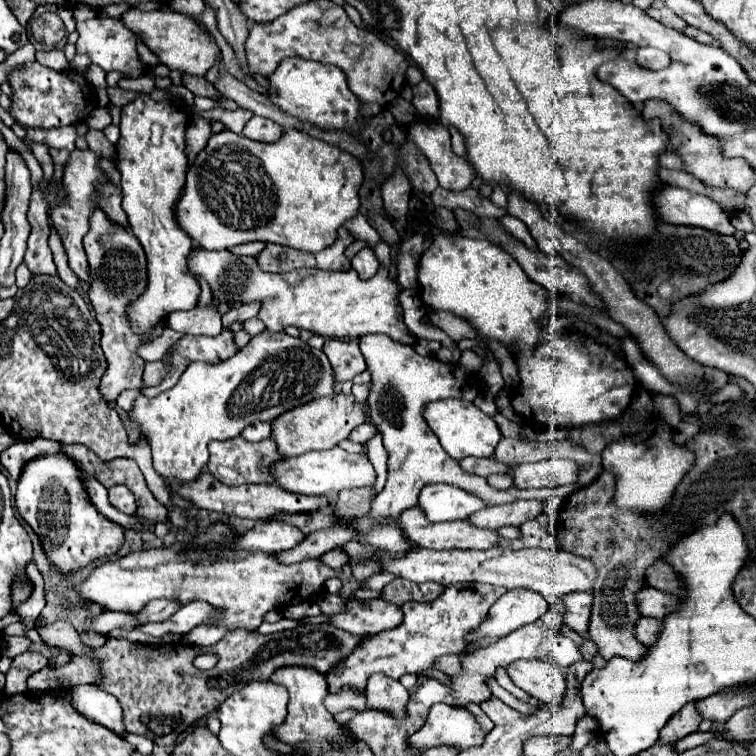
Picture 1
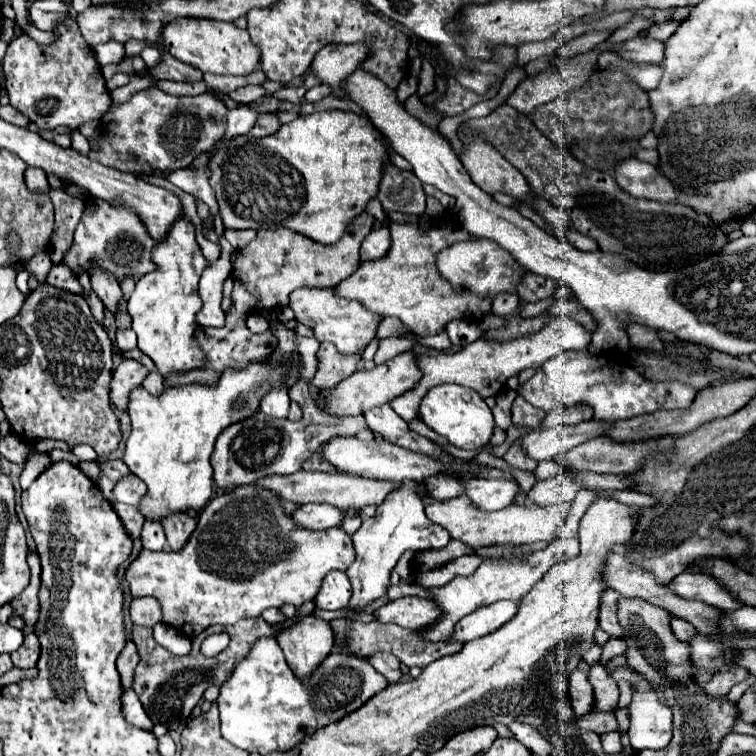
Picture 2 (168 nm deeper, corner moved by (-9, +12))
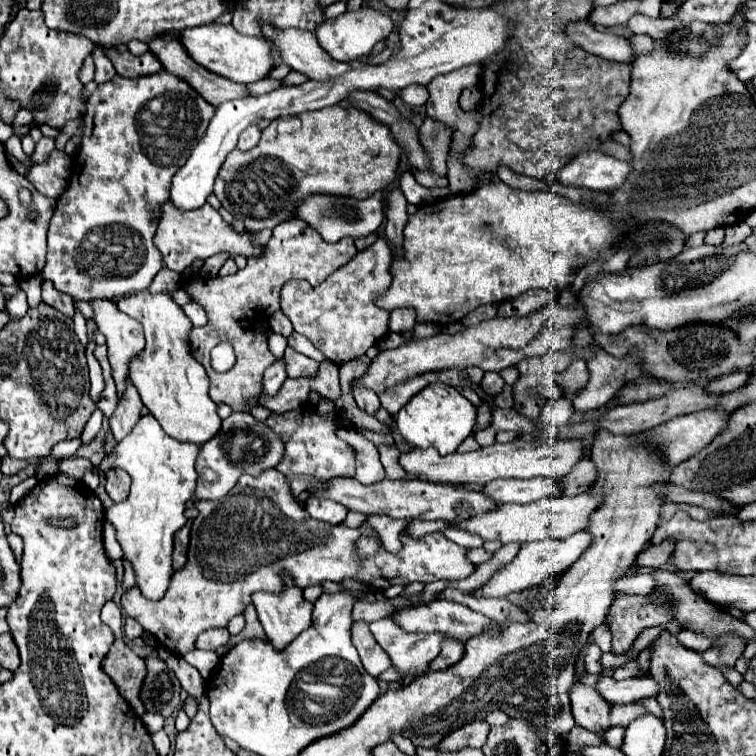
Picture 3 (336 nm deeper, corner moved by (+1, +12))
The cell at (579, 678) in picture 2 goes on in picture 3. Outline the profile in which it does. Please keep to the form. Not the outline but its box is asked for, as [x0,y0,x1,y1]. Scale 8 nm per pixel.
[570,684,610,736]

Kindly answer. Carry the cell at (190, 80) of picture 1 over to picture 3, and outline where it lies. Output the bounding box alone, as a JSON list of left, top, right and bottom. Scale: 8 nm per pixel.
[106,48,162,78]

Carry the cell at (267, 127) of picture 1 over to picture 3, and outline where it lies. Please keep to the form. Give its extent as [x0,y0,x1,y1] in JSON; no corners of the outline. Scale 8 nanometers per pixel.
[238,126,260,150]

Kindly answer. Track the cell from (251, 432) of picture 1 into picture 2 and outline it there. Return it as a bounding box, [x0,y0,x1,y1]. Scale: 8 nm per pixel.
[260,390,290,418]

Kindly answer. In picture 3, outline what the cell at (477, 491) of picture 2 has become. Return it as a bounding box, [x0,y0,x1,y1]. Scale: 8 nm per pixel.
[484,478,562,504]

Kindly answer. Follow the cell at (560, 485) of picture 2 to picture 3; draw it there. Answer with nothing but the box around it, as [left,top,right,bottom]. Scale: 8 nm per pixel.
[562,458,596,496]

